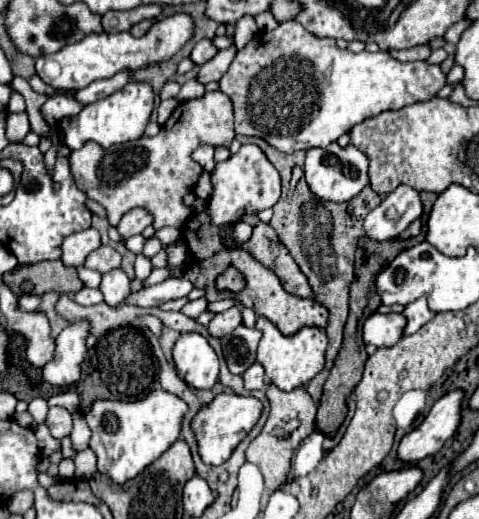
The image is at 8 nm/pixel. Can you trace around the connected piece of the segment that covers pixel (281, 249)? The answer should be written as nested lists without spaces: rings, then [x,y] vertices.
[[[244,216],[248,224],[256,224],[252,238],[242,246],[246,252],[252,254],[254,260],[270,268],[282,282],[284,290],[300,296],[300,298],[314,298],[314,292],[302,274],[302,270],[292,260],[288,248],[278,240],[278,234],[272,230],[270,224],[258,220],[258,216]]]

